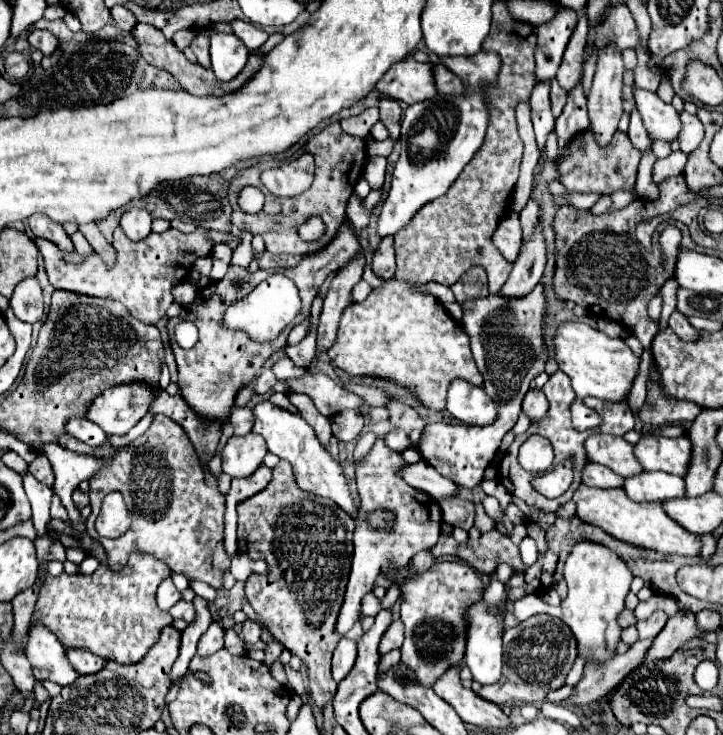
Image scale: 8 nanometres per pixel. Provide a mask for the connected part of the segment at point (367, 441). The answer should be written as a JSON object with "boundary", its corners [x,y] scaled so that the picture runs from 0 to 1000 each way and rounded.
{"boundary":[[[516,588],[499,590],[497,599],[494,599],[494,607],[491,607],[491,623],[494,623],[494,626],[502,626],[502,623],[508,620],[508,615],[513,612],[513,607],[516,607],[519,599],[521,599],[521,593],[519,593]]]}

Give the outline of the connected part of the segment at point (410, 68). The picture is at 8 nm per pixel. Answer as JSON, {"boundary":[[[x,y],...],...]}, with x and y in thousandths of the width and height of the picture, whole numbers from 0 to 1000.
{"boundary":[[[560,79],[535,95],[524,109],[524,125],[560,141],[577,141],[596,136],[604,128],[596,87],[580,87],[571,79]]]}

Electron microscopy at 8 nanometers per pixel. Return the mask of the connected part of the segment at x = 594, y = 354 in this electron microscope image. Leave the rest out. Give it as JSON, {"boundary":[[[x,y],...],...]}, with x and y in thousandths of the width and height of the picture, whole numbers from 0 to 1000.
{"boundary":[[[781,438],[768,457],[768,487],[773,501],[790,514],[798,541],[823,539],[837,547],[864,547],[873,536],[887,487],[859,460],[842,460],[806,438]]]}

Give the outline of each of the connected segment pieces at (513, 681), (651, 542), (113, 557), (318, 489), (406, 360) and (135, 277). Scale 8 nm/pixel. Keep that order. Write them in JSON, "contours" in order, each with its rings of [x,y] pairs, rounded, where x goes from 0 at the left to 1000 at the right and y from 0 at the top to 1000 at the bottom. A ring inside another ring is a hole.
{"contours":[[[[740,835],[696,863],[696,920],[682,933],[668,933],[660,947],[696,961],[698,955],[751,955],[762,939],[781,931],[798,895],[798,873],[790,857],[759,835]]],[[[804,659],[795,667],[793,683],[798,686],[798,702],[806,710],[834,718],[851,735],[867,737],[889,748],[906,748],[911,754],[928,754],[928,756],[970,754],[970,732],[950,724],[931,705],[925,705],[914,683],[876,683],[859,664],[856,667],[828,667],[828,664],[817,664],[809,659]]],[[[217,563],[209,582],[195,596],[165,612],[154,607],[148,610],[148,601],[140,610],[126,610],[107,596],[98,596],[95,590],[82,593],[79,604],[90,612],[140,620],[145,626],[145,634],[123,653],[129,697],[120,705],[120,724],[142,743],[145,754],[151,756],[151,773],[167,776],[176,767],[181,740],[187,740],[195,748],[214,754],[214,759],[231,765],[239,778],[253,781],[259,789],[278,789],[297,803],[308,803],[308,781],[320,776],[320,756],[308,743],[311,675],[300,661],[284,659],[284,645],[275,637],[272,615],[259,588],[245,574],[225,563]],[[187,620],[192,620],[192,699],[187,699],[184,694],[184,716],[170,729],[159,735],[140,732],[131,721],[131,705],[137,699],[140,680],[151,669],[167,669],[173,680],[181,680],[181,642]]],[[[372,544],[355,550],[350,555],[350,563],[353,563],[353,580],[350,580],[350,588],[364,593],[367,601],[369,601],[369,610],[375,618],[397,626],[405,637],[405,645],[408,645],[408,656],[411,661],[419,667],[419,669],[427,669],[427,672],[438,672],[438,675],[447,675],[447,678],[455,678],[461,680],[472,694],[477,694],[485,705],[494,705],[497,702],[497,691],[491,688],[488,678],[485,678],[485,669],[483,669],[483,661],[477,659],[477,648],[474,648],[474,637],[469,634],[469,629],[452,615],[452,610],[447,610],[433,588],[433,582],[411,563],[402,563],[391,555],[383,555],[378,552]]],[[[698,3],[682,5],[682,33],[674,54],[668,57],[665,68],[676,68],[690,73],[693,79],[693,95],[690,106],[685,109],[685,117],[671,122],[674,131],[674,150],[676,150],[676,171],[671,180],[668,199],[660,204],[657,215],[643,226],[640,237],[629,245],[629,253],[607,269],[607,275],[596,275],[596,280],[588,280],[574,291],[574,297],[566,302],[563,313],[555,313],[545,321],[546,351],[549,351],[549,367],[541,381],[541,386],[530,386],[519,392],[502,411],[488,411],[472,433],[469,454],[463,463],[463,471],[452,479],[458,493],[477,503],[483,512],[516,512],[530,514],[538,520],[546,520],[552,525],[566,528],[568,533],[588,533],[596,541],[613,541],[613,517],[618,509],[618,528],[627,517],[638,514],[646,517],[654,525],[665,525],[668,514],[657,498],[646,454],[640,454],[640,446],[624,433],[624,427],[613,419],[613,414],[593,397],[585,397],[585,386],[591,384],[607,384],[613,389],[627,389],[640,370],[646,370],[651,362],[665,362],[674,370],[676,378],[676,395],[693,395],[698,381],[704,378],[707,359],[696,356],[696,348],[685,335],[679,335],[679,318],[690,307],[690,302],[701,294],[707,280],[707,267],[712,248],[718,242],[718,226],[723,215],[723,190],[715,182],[715,166],[712,166],[712,147],[718,139],[729,139],[734,131],[734,122],[740,117],[740,57],[743,57],[743,35],[718,30],[707,24],[701,16]]],[[[162,310],[156,318],[156,337],[162,340],[162,359],[154,367],[148,367],[137,346],[129,346],[118,354],[115,351],[98,354],[73,329],[65,329],[59,324],[46,324],[46,329],[59,348],[68,384],[76,392],[98,395],[98,397],[120,400],[120,403],[134,403],[134,405],[162,408],[170,416],[176,416],[181,430],[203,441],[214,441],[217,435],[228,430],[231,419],[239,414],[237,392],[256,381],[270,351],[289,348],[289,340],[295,337],[281,310],[272,310],[264,318],[253,318],[242,310],[234,310],[225,318],[209,316],[203,324],[198,324],[198,329],[195,327],[181,329],[173,321],[173,316]]]]}

